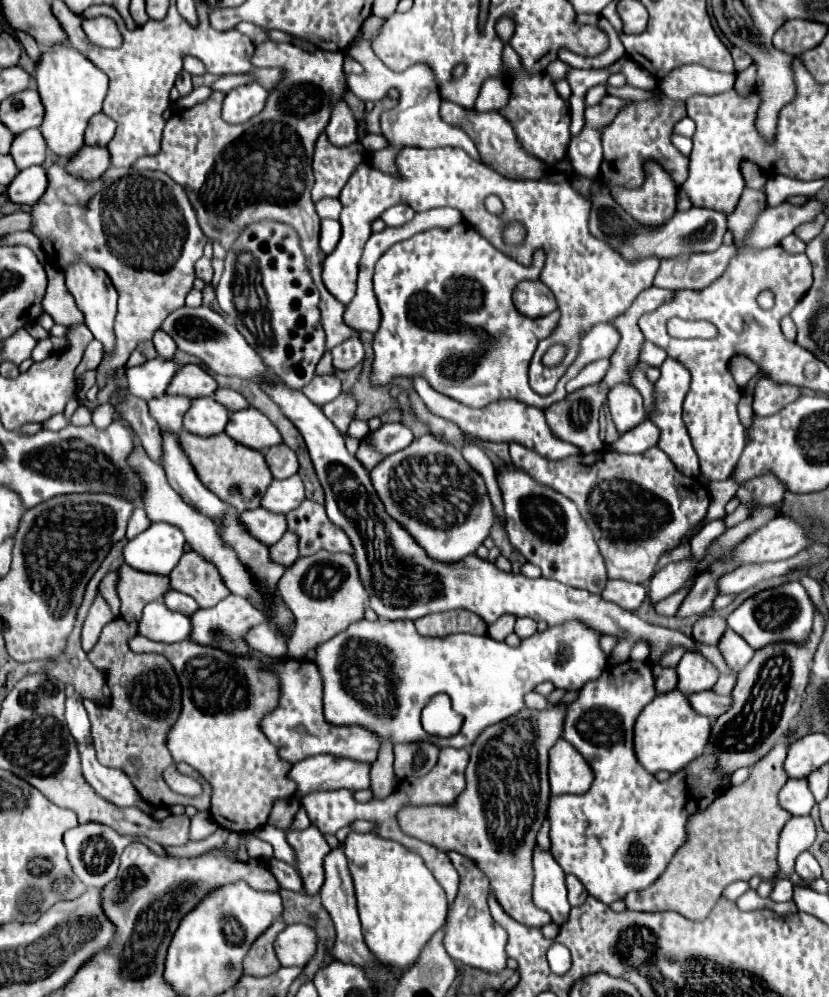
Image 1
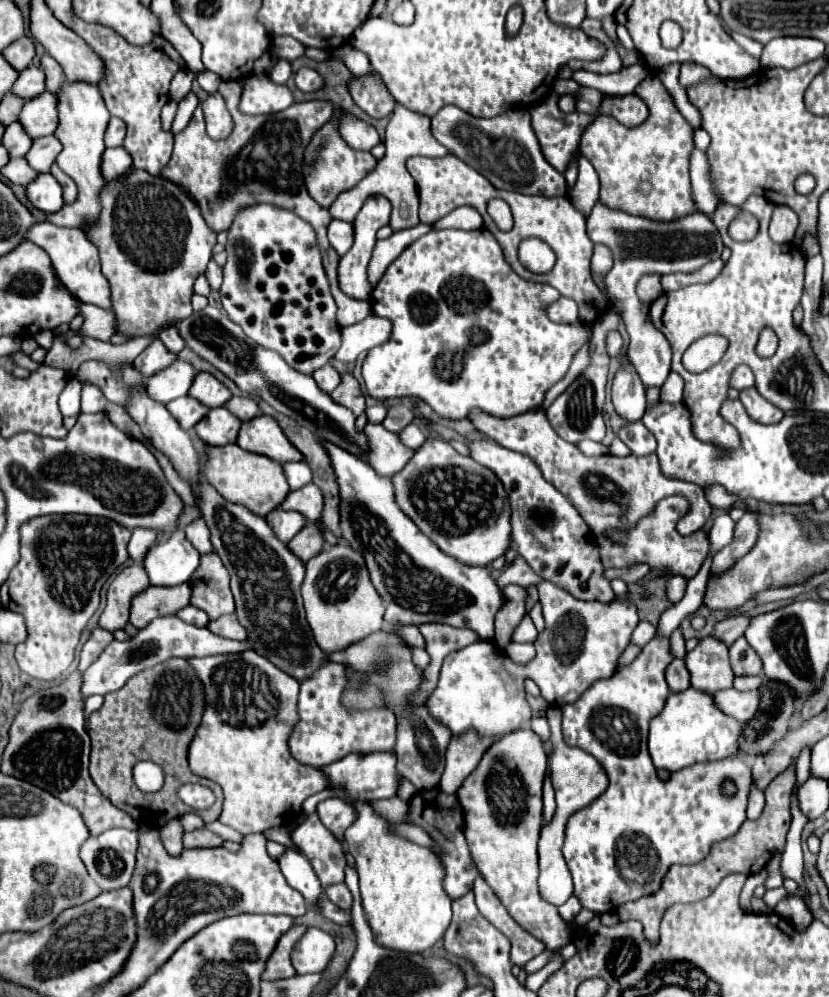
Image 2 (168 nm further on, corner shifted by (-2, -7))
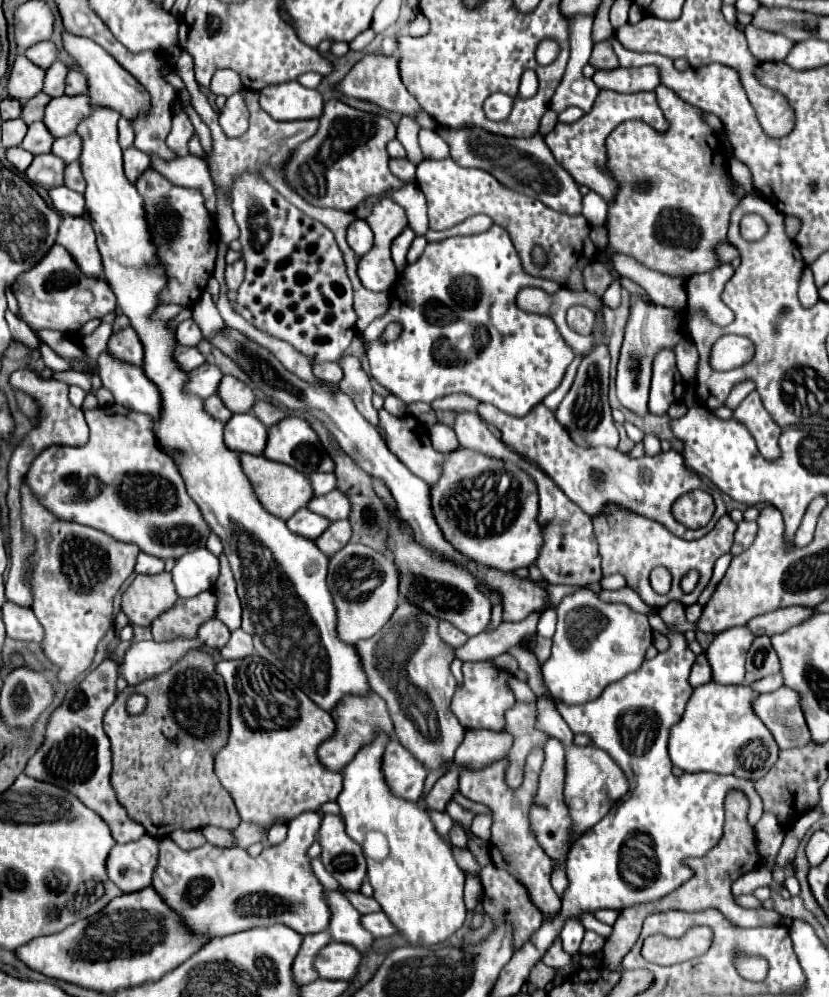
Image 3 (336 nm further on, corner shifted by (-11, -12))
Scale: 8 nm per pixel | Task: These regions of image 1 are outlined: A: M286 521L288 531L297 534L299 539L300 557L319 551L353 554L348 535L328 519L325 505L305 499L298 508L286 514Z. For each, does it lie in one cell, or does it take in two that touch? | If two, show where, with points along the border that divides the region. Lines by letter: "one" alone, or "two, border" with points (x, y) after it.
A: one

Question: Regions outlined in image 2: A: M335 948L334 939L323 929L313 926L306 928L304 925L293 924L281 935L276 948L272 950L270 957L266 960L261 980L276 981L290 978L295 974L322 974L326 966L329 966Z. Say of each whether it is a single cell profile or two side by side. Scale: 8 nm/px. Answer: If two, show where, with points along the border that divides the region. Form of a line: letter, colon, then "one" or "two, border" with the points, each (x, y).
A: two, border (307, 928), (295, 942), (290, 952), (290, 962), (296, 973)

